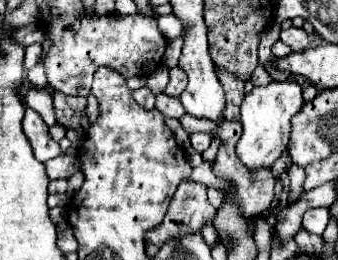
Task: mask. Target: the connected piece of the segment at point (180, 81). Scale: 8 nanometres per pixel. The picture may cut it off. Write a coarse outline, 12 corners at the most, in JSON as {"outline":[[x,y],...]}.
{"outline":[[181,68],[169,70],[167,96],[179,98],[187,86],[187,74]]}

